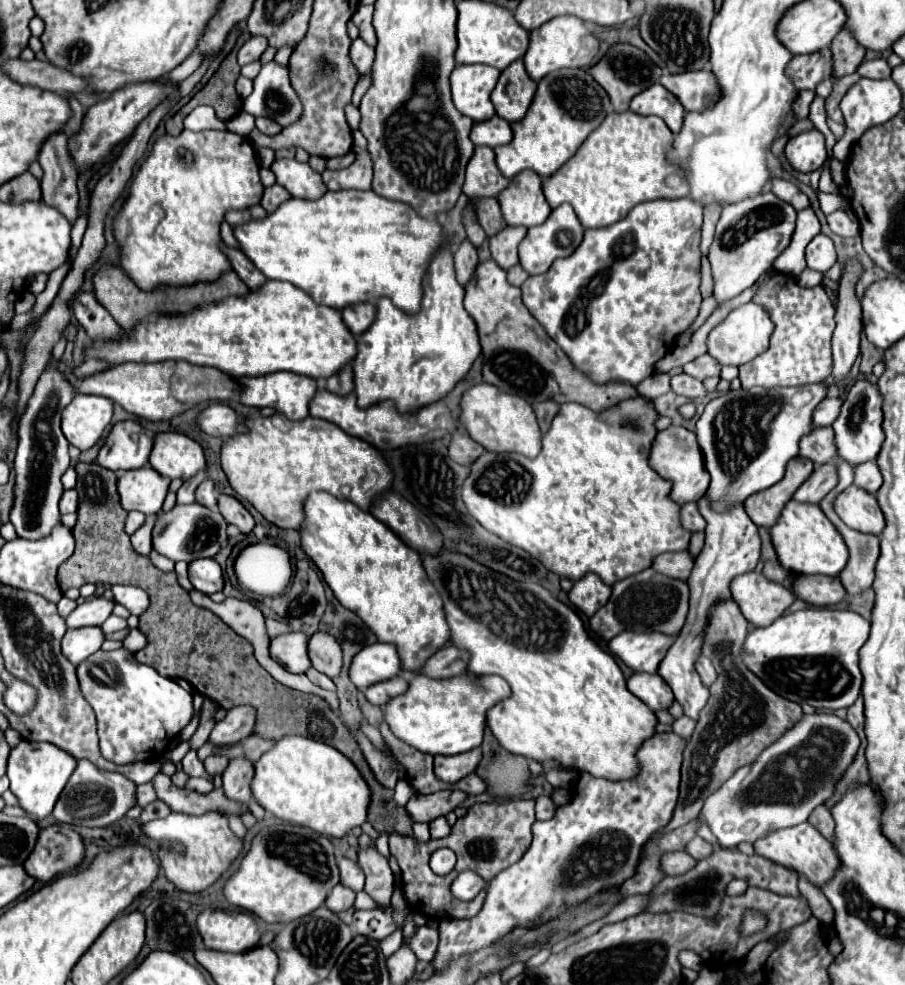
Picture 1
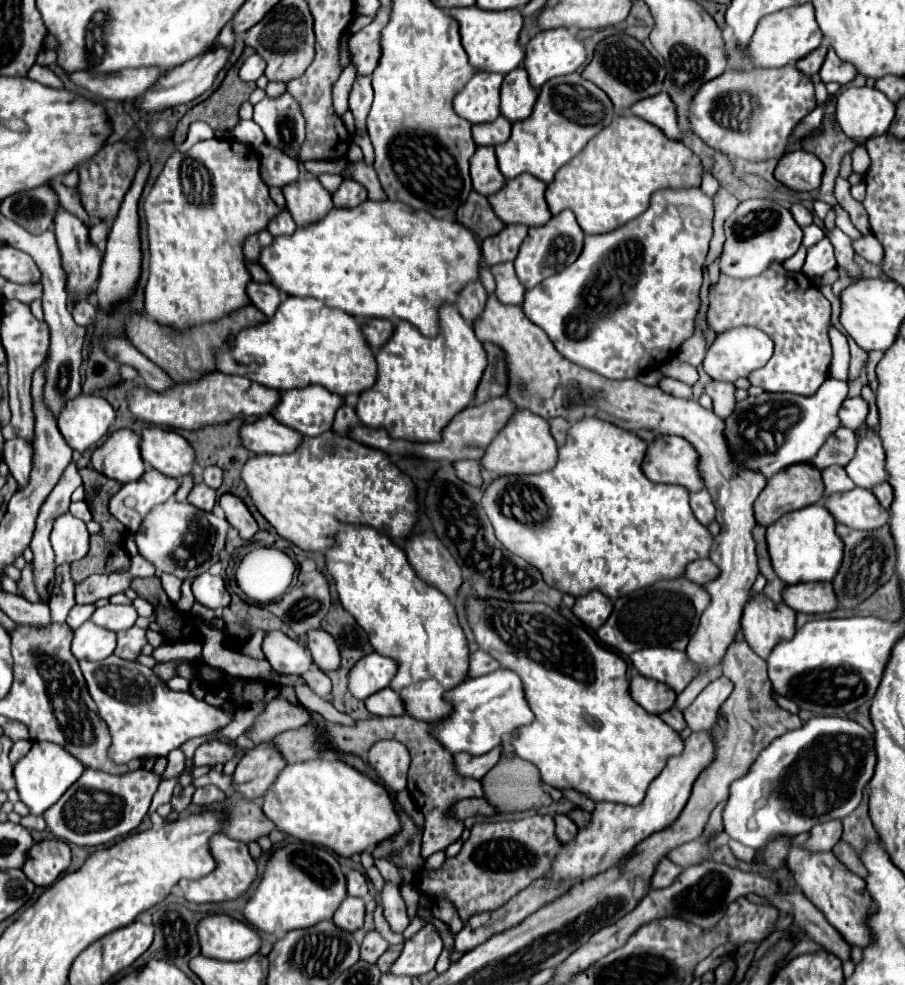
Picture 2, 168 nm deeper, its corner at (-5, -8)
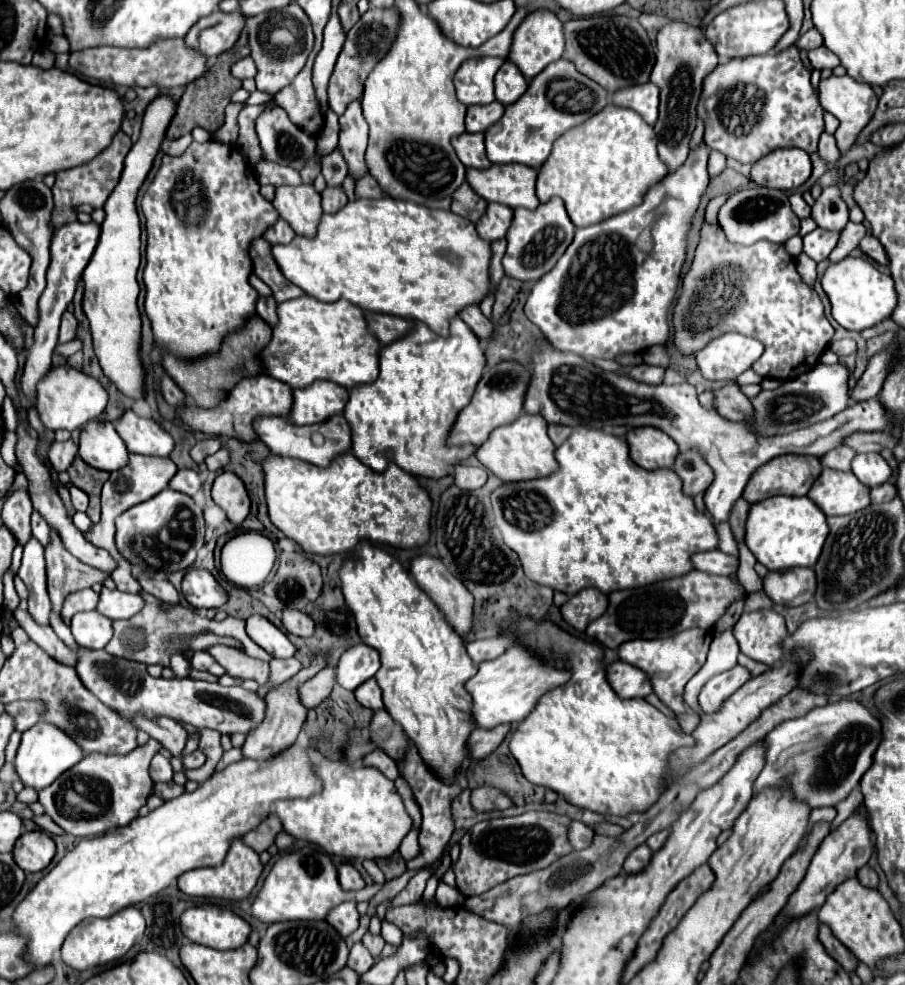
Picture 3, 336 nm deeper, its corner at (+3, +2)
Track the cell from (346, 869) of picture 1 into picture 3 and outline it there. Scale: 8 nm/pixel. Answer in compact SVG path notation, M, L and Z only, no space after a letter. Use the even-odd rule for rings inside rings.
M348 862L338 866L338 880L340 880L340 886L344 890L362 890L366 886L362 874Z

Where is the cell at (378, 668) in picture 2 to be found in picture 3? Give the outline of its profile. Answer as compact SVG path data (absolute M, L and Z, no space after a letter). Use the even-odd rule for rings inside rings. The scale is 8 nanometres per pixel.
M366 644L348 648L338 662L338 684L346 690L356 690L362 682L372 678L380 668L378 652Z

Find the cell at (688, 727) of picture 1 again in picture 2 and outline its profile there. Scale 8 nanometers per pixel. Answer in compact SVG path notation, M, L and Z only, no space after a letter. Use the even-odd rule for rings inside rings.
M720 676L712 680L700 694L698 698L684 710L684 718L688 722L688 728L692 732L704 732L710 730L716 722L718 708L724 704L724 700L732 692L732 682L726 676Z

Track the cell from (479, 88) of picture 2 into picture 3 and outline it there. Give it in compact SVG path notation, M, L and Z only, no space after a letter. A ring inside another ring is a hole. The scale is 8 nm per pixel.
M494 56L466 60L454 74L458 100L466 106L494 102L494 74L502 64L504 58Z

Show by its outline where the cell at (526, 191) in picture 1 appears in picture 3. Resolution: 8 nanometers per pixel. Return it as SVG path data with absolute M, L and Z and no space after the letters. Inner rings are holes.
M508 164L508 166L490 166L488 170L466 170L466 182L472 186L472 190L476 194L480 194L484 200L488 202L498 202L498 204L506 204L510 208L528 208L534 210L540 200L536 198L536 170L528 168L528 166L520 166L520 164Z

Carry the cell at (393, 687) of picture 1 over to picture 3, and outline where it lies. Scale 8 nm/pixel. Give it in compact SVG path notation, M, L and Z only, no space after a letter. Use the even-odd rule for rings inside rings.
M370 678L368 682L364 682L364 686L360 686L358 690L354 690L354 696L356 696L356 700L358 700L362 706L366 706L366 708L370 708L370 710L380 710L380 708L384 708L384 704L382 704L382 690L380 690L380 686L376 684L374 678Z

